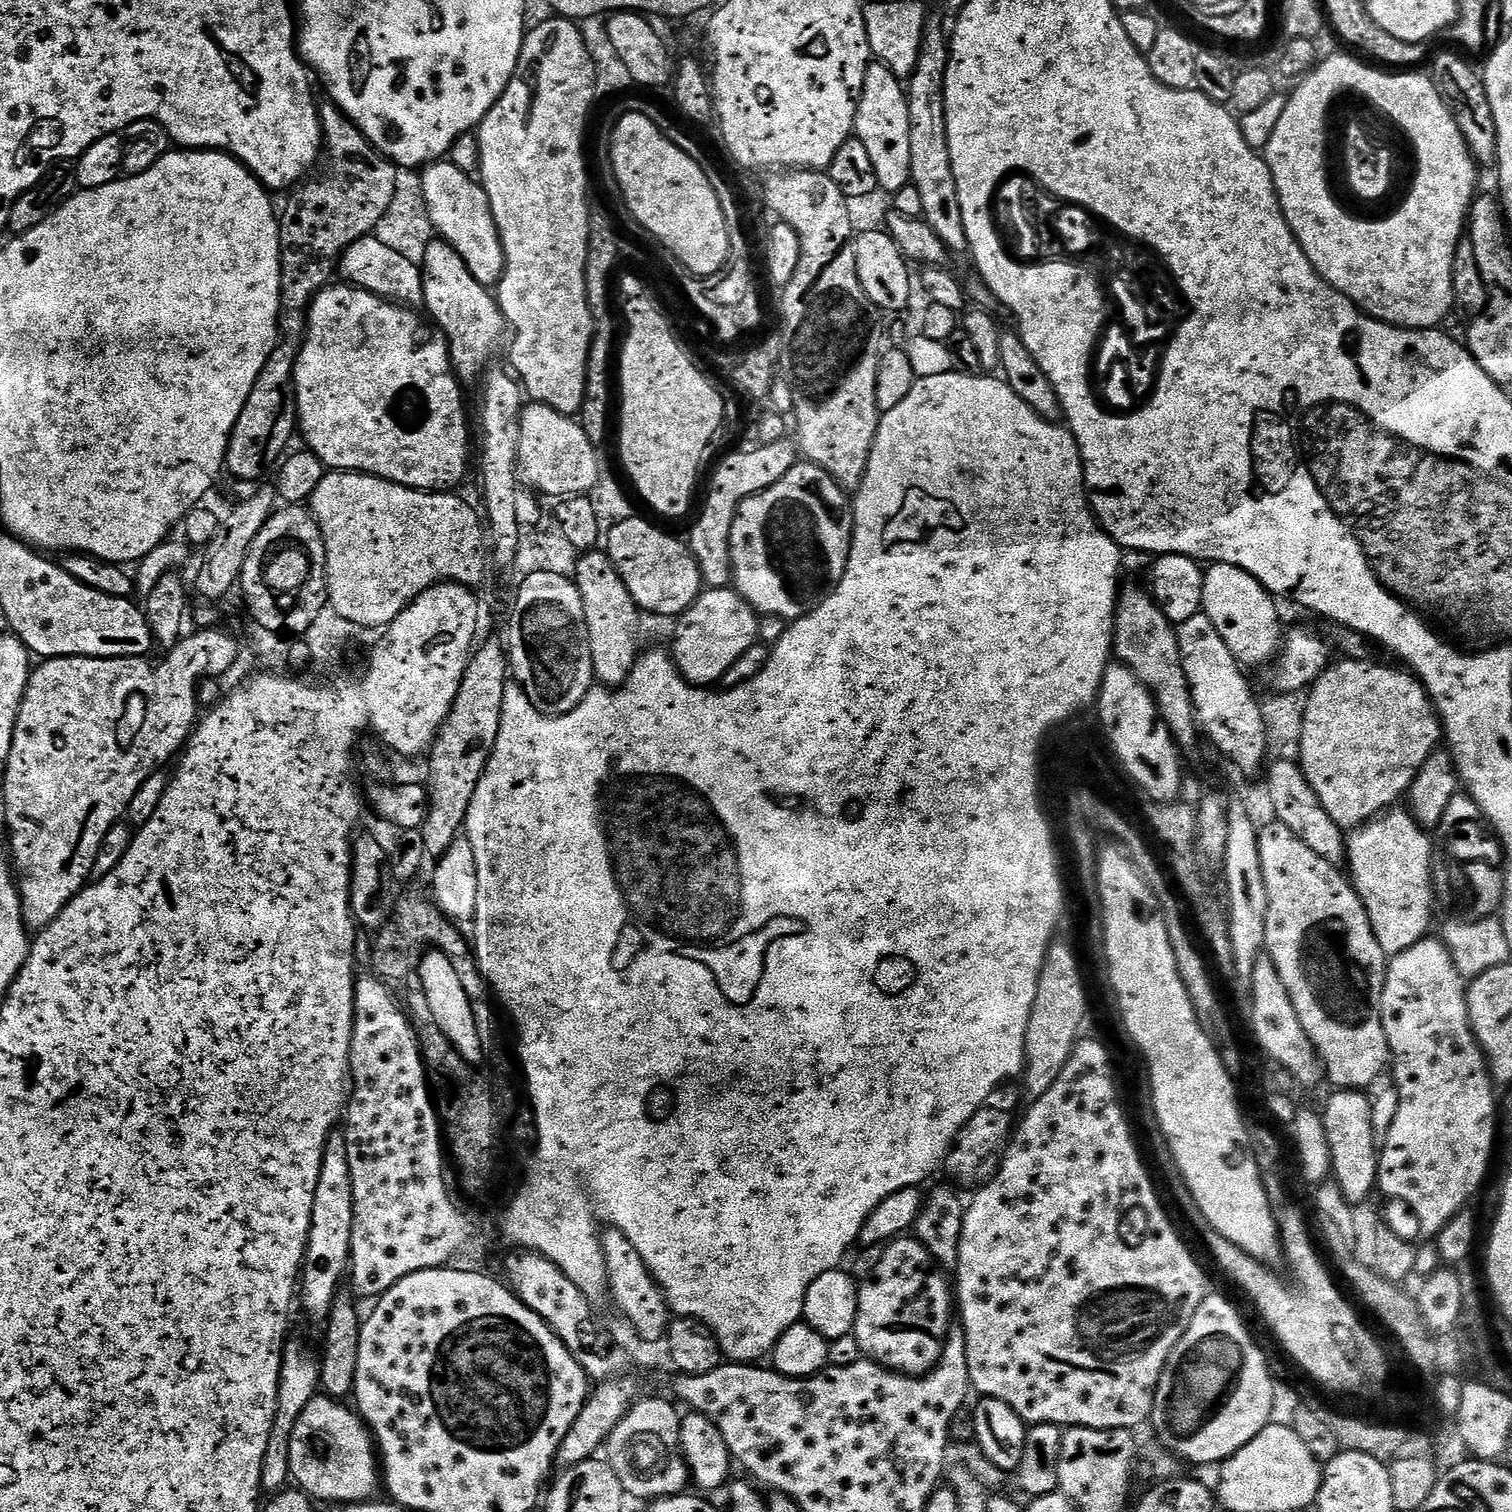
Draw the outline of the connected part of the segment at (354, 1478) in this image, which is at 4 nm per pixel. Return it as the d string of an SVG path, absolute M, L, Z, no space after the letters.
M317 1394L309 1405L302 1410L290 1438L289 1470L291 1479L309 1497L317 1501L329 1500L332 1506L338 1504L363 1504L371 1501L372 1496L382 1484L382 1472L378 1467L378 1456L374 1451L374 1437L367 1424L347 1403L337 1402L331 1396Z

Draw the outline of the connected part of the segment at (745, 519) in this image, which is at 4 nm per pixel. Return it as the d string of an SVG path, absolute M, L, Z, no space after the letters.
M797 462L774 486L746 497L736 507L730 530L734 591L760 616L778 614L789 622L801 620L829 596L848 565L852 549L852 504L840 483L817 464Z

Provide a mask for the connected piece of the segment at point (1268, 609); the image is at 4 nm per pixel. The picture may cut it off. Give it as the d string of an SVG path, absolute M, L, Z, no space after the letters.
M1212 564L1204 573L1204 616L1210 618L1210 622L1214 622L1214 630L1222 634L1222 642L1230 646L1230 654L1234 654L1236 663L1245 669L1256 668L1268 659L1271 661L1282 647L1280 612L1275 603L1277 604L1277 601L1272 593L1267 592L1255 578L1238 566Z

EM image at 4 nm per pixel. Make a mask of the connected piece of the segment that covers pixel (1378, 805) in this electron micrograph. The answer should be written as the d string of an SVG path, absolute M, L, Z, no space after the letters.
M1341 659L1339 663L1329 663L1328 668L1315 680L1308 692L1298 763L1301 770L1306 774L1314 794L1318 794L1318 802L1322 802L1322 810L1326 810L1326 814L1330 814L1330 818L1334 818L1334 822L1338 822L1340 828L1353 830L1360 825L1367 824L1368 821L1375 820L1385 810L1391 809L1399 796L1401 799L1407 793L1418 774L1418 770L1422 770L1422 762L1426 762L1426 758L1430 758L1430 754L1437 751L1439 744L1436 743L1441 743L1442 740L1442 725L1440 717L1436 715L1436 708L1428 697L1427 690L1411 671L1405 670L1403 667L1400 667L1401 669L1387 668L1387 663L1371 660Z

